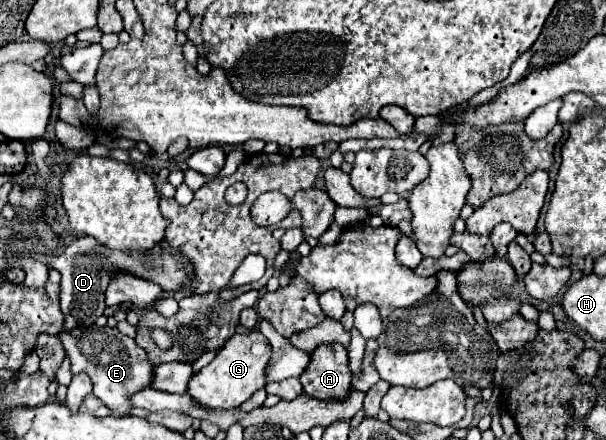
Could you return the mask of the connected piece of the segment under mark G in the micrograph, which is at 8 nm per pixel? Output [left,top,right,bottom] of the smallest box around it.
[188,330,272,408]

